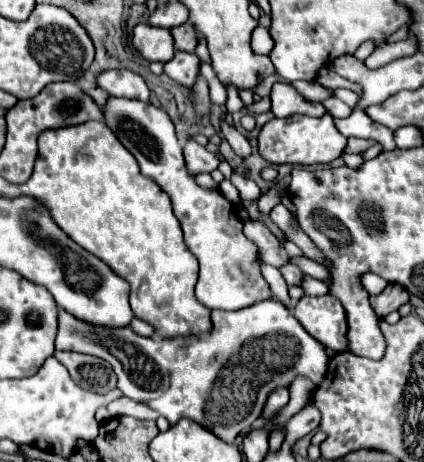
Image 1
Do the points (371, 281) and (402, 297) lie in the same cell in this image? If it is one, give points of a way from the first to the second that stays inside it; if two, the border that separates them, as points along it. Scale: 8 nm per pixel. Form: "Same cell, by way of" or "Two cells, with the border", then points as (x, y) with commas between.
Two cells, with the border (369, 295), (381, 294), (384, 291), (384, 288), (386, 288), (386, 286), (389, 283)

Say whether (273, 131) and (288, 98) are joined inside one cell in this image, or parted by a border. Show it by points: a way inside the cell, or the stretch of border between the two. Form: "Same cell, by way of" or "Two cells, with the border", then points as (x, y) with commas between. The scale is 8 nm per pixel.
Two cells, with the border (276, 117), (281, 119), (289, 118), (294, 114), (305, 114), (308, 116), (320, 117), (324, 116), (324, 114), (327, 113)

